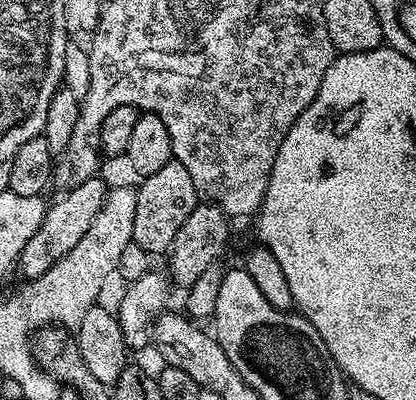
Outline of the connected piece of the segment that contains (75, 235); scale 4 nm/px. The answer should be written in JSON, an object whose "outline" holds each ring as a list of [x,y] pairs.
{"outline":[[[91,176],[85,182],[70,187],[65,196],[55,205],[52,203],[48,207],[41,226],[37,226],[37,234],[29,238],[29,246],[25,246],[25,250],[19,256],[17,272],[23,275],[24,281],[35,280],[41,274],[45,274],[45,270],[49,270],[61,258],[65,258],[65,254],[69,254],[69,250],[73,250],[73,246],[77,246],[77,242],[85,238],[89,226],[93,226],[93,218],[101,214],[108,191],[109,184],[106,184],[103,178]]]}

